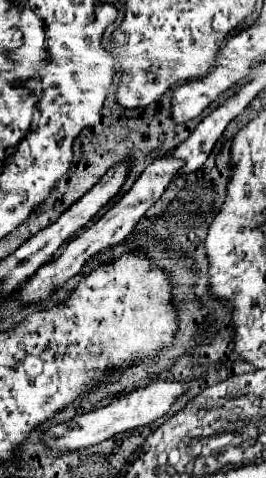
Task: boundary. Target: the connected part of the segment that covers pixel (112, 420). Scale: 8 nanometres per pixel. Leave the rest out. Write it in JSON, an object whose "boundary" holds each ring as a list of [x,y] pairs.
{"boundary":[[[156,381],[146,385],[144,389],[132,391],[128,395],[122,395],[120,399],[112,401],[108,407],[84,413],[84,415],[76,415],[72,423],[62,423],[62,425],[52,425],[50,431],[46,431],[44,441],[54,447],[54,449],[68,449],[68,451],[78,451],[96,443],[102,443],[104,439],[110,439],[118,433],[142,427],[142,425],[150,425],[152,421],[160,419],[162,415],[166,415],[172,407],[172,403],[178,401],[180,395],[184,395],[190,389],[190,381]]]}

